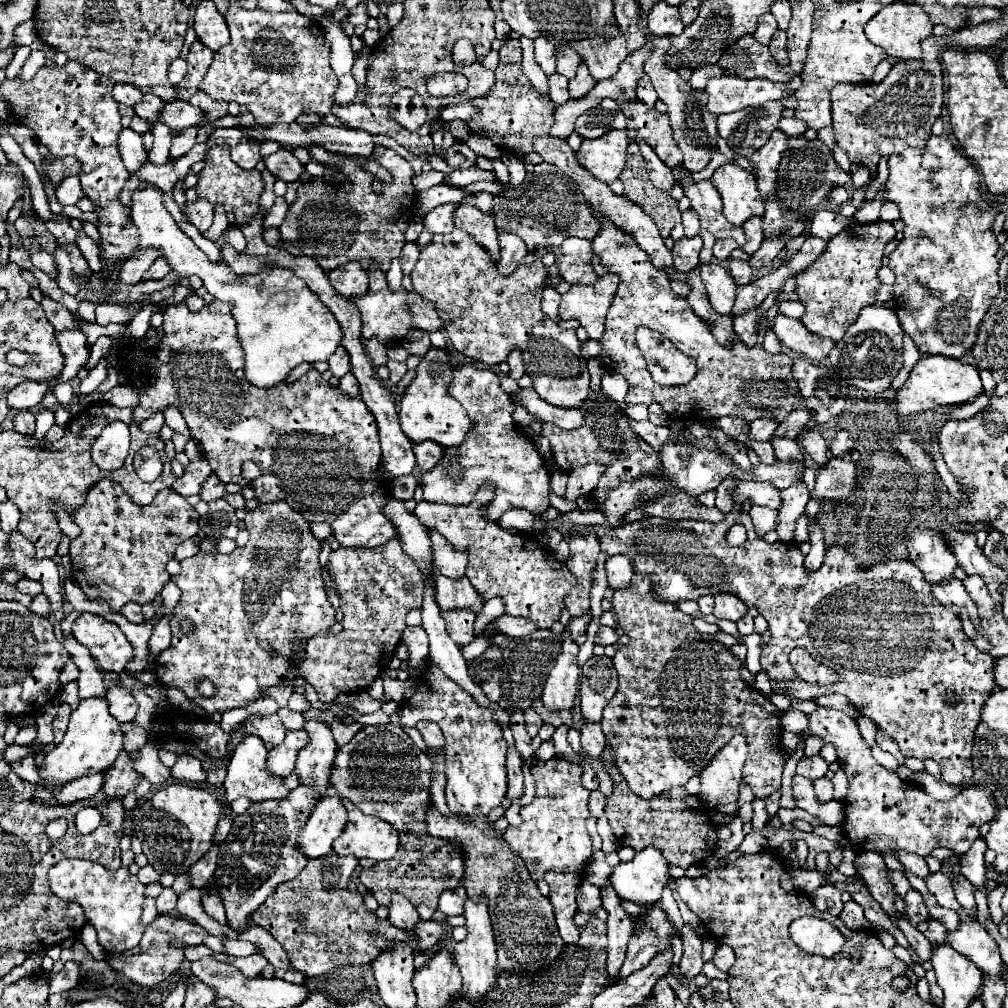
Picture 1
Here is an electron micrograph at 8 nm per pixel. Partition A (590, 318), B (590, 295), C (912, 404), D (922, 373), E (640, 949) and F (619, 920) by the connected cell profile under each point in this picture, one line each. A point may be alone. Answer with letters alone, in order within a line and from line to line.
A B
C D
E
F

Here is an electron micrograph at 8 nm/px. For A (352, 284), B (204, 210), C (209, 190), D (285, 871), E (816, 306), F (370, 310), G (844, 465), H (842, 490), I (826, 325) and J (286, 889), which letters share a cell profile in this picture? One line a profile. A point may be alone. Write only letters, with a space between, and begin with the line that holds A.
A
B
C
D
E I
F
G H
J

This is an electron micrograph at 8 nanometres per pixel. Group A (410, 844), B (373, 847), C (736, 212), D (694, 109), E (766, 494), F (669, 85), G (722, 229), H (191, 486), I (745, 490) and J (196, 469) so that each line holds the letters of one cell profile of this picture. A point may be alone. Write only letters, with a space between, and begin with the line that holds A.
A
B
C
D F
E I
G
H J

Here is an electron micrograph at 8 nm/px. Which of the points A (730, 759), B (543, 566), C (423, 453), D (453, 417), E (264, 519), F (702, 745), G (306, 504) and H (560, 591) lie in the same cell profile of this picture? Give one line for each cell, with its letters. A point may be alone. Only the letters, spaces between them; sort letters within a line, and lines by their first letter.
A
B H
C
D
E
F
G

